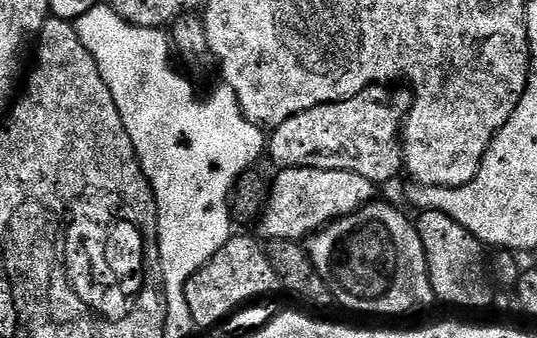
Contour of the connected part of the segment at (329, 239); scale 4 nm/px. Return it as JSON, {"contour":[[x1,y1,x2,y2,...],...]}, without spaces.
{"contour":[[375,200,351,216,317,231,308,239,307,249,313,273,327,284,334,303,337,301,343,309,354,310,357,314,386,314,389,318,397,318,400,314,411,313,416,306,425,310,429,305,434,305,435,299,423,240,419,240,414,219,381,201]]}

